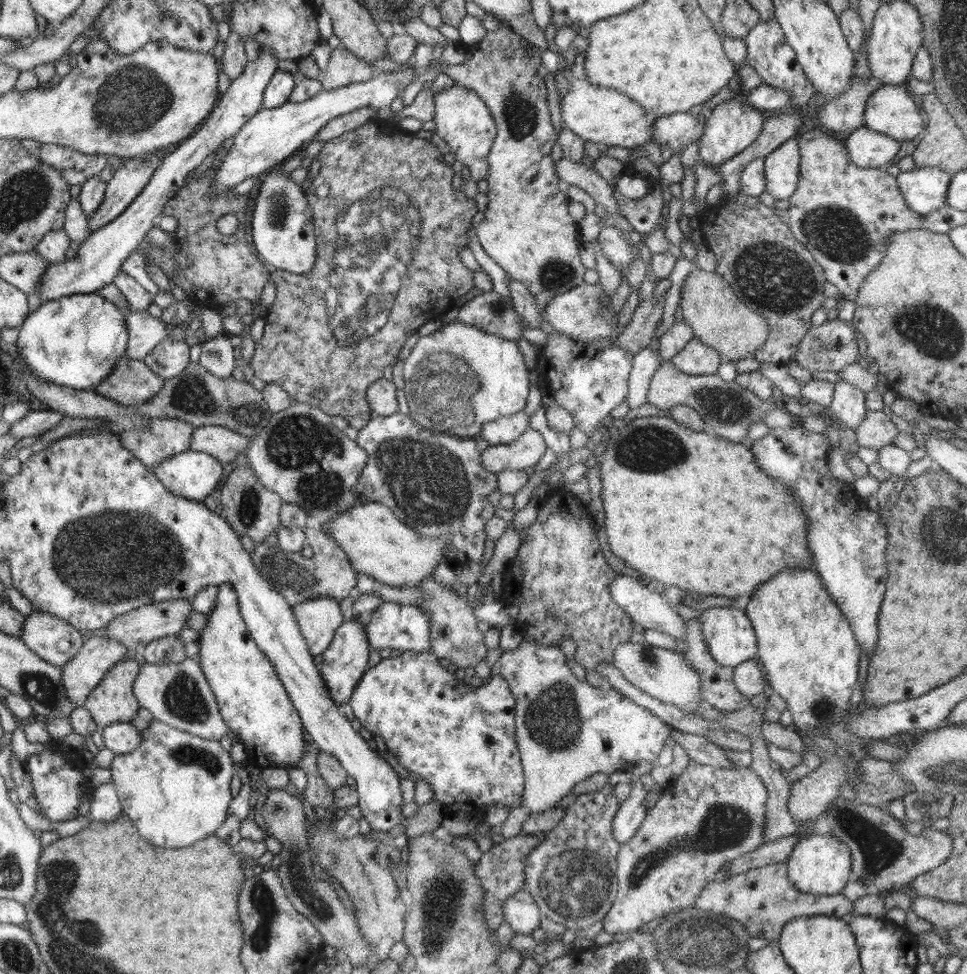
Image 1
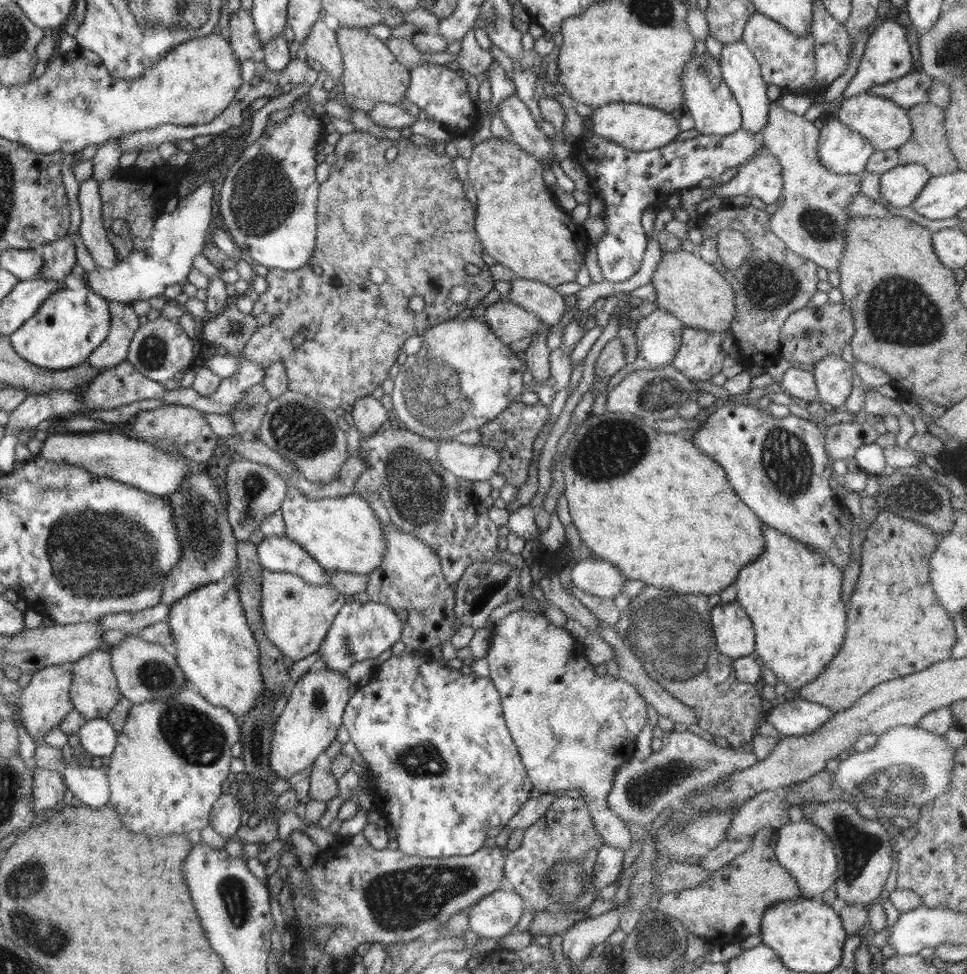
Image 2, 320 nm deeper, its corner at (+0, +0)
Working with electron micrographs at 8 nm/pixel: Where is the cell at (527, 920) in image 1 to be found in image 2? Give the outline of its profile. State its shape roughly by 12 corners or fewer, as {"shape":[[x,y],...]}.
{"shape":[[495,890],[470,907],[479,937],[510,934],[525,910],[518,893]]}

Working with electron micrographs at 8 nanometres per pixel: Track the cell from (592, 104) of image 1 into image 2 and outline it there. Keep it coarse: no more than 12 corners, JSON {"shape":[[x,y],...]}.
{"shape":[[608,102],[586,110],[596,135],[632,151],[675,141],[677,113]]}

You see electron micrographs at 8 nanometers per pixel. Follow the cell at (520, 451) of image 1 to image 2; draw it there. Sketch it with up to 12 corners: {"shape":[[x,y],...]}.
{"shape":[[438,440],[437,459],[469,481],[497,474],[500,453],[488,446]]}

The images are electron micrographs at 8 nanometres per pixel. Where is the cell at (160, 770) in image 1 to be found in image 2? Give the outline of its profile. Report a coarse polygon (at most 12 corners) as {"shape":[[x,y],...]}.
{"shape":[[190,683],[132,704],[105,761],[138,834],[210,825],[238,718]]}

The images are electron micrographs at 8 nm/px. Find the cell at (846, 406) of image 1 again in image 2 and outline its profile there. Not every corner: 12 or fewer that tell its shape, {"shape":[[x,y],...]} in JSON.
{"shape":[[838,355],[809,369],[818,399],[841,410],[853,389],[853,369]]}

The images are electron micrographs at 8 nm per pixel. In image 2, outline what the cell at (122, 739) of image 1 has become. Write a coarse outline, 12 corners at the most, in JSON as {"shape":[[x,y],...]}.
{"shape":[[90,719],[77,735],[86,752],[106,760],[118,732],[107,719]]}

